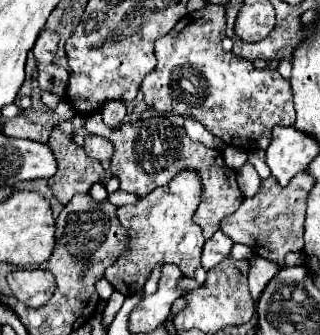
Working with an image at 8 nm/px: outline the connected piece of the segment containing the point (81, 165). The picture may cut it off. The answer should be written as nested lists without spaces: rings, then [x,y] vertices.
[[[75,114],[71,120],[67,120],[67,122],[61,122],[53,132],[51,132],[51,138],[49,138],[49,148],[53,148],[53,154],[55,154],[55,158],[57,158],[57,164],[59,164],[59,168],[57,168],[57,172],[49,178],[49,188],[53,190],[53,194],[57,196],[57,200],[61,202],[61,204],[67,204],[75,194],[79,194],[79,192],[89,192],[89,188],[95,184],[95,182],[103,182],[105,180],[105,170],[103,170],[103,166],[97,162],[97,160],[93,160],[93,158],[89,158],[87,154],[85,154],[85,150],[81,148],[81,146],[77,146],[75,142],[73,142],[73,138],[71,138],[71,132],[75,132],[77,128],[81,128],[83,124],[85,124],[85,116],[79,116],[79,114]]]

